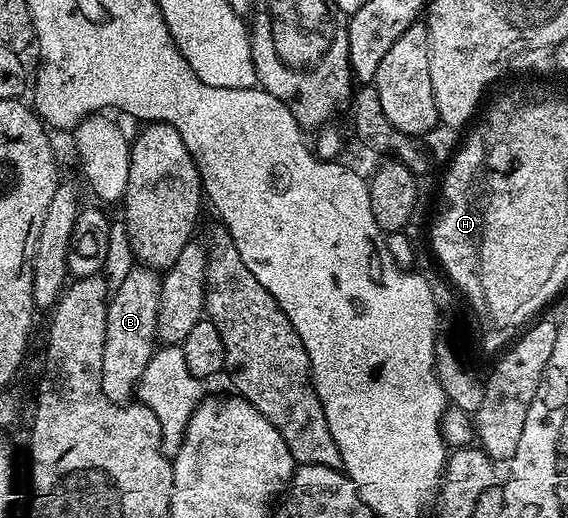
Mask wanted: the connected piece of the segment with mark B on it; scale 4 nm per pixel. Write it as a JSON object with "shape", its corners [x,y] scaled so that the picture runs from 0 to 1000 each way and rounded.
{"shape":[[[238,512],[218,542],[204,548],[208,562],[192,571],[187,589],[187,641],[183,643],[183,697],[180,749],[199,778],[227,778],[238,768],[248,722],[275,676],[278,637],[275,612],[282,589],[285,542],[276,521]]]}

